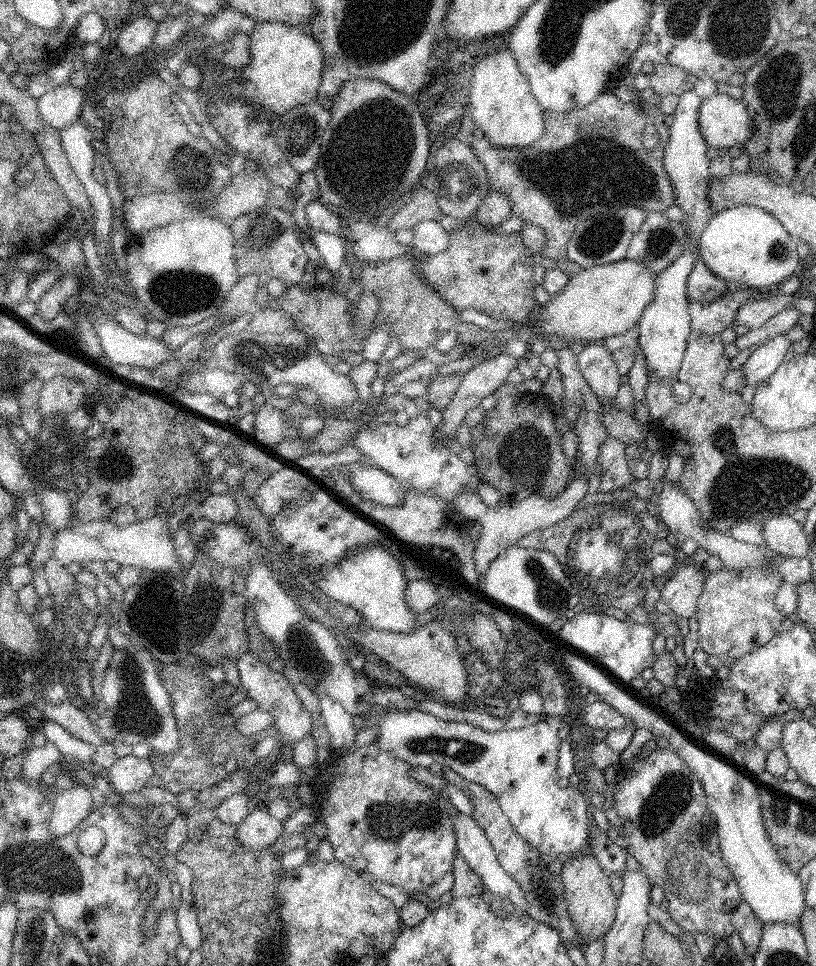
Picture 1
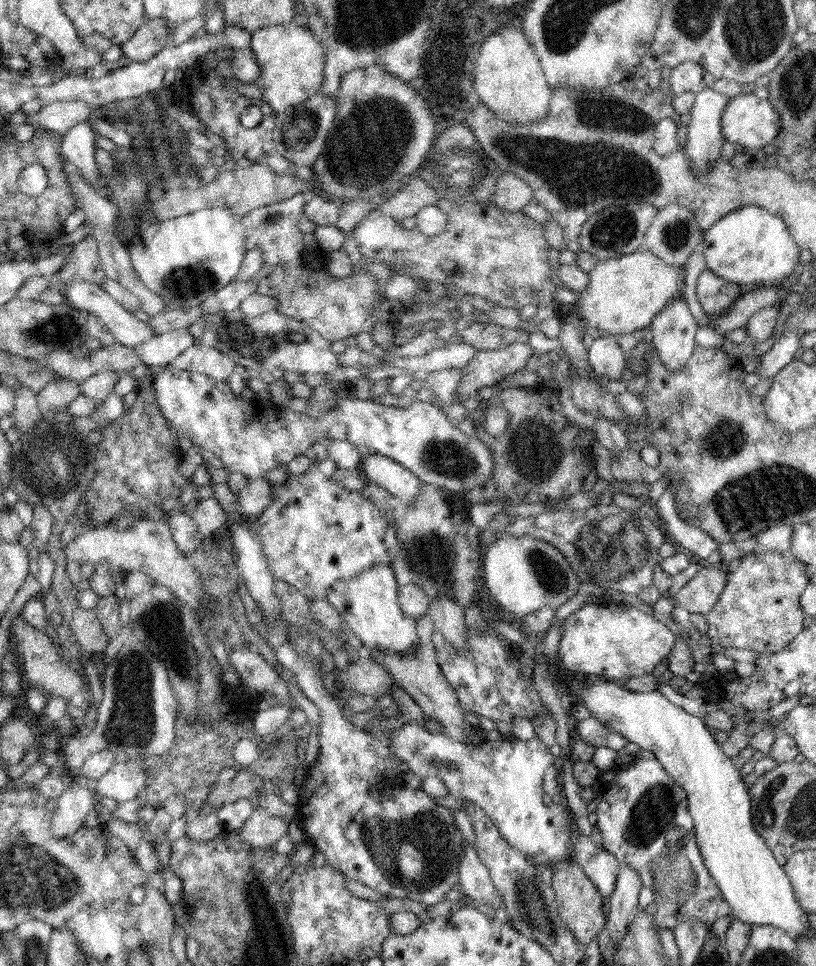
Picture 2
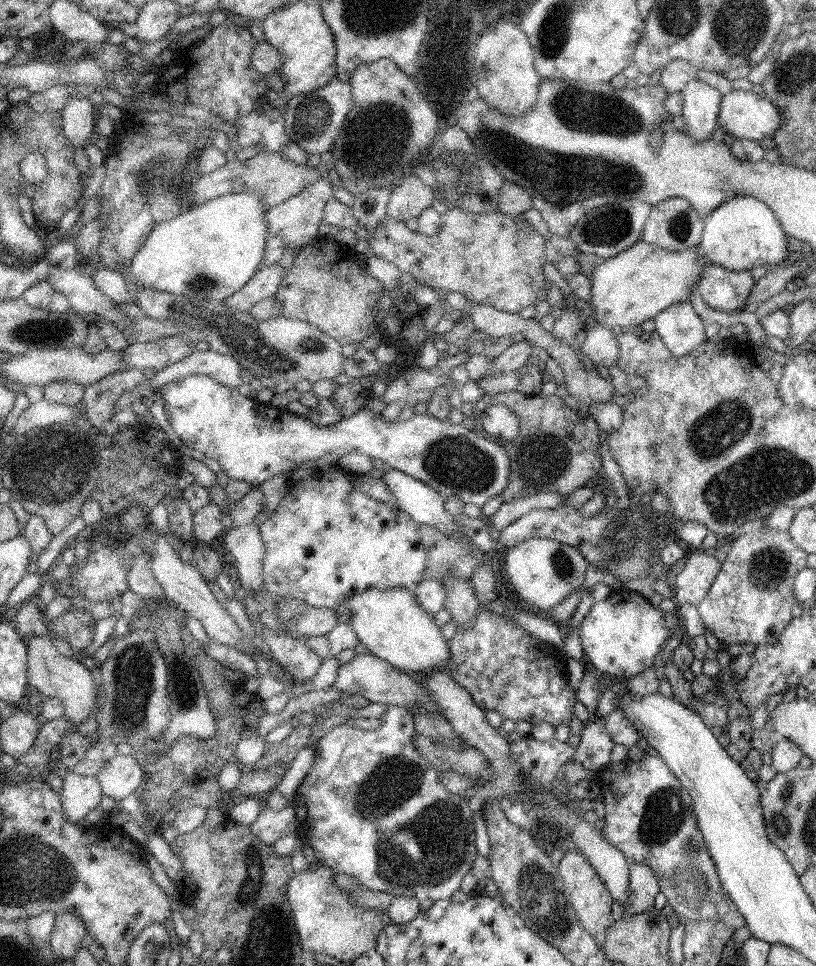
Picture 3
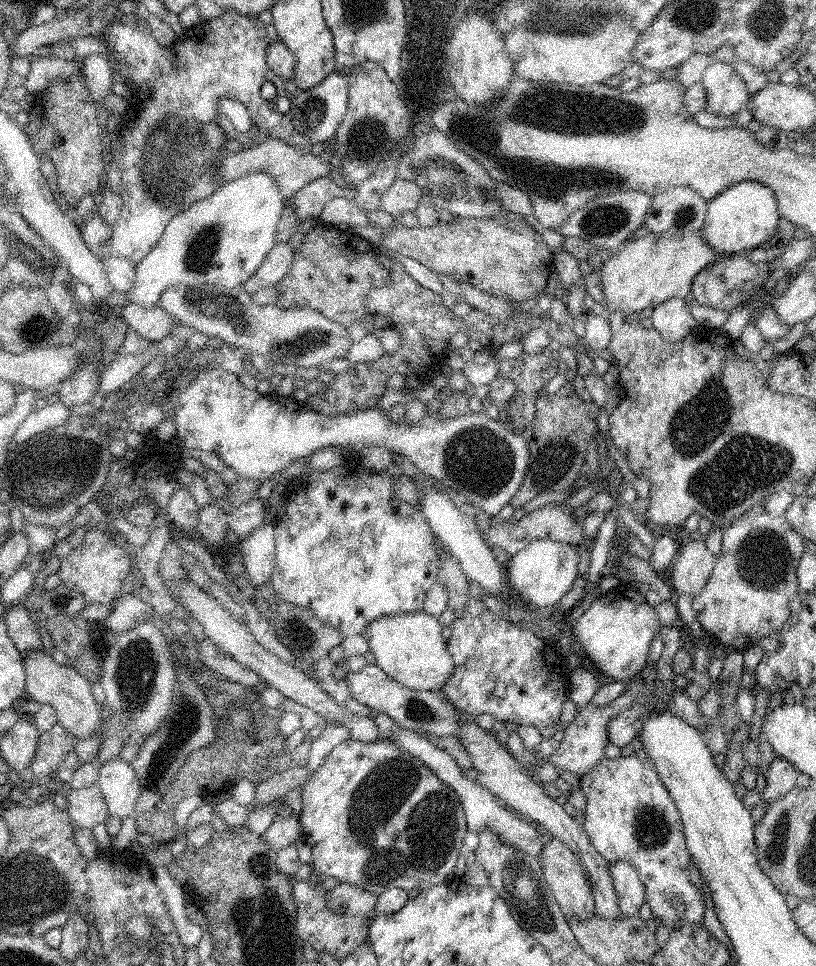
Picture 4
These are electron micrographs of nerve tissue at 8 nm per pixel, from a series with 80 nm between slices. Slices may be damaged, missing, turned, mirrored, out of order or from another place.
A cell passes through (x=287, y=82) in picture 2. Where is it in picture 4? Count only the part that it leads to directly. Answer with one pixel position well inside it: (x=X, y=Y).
(x=300, y=23)

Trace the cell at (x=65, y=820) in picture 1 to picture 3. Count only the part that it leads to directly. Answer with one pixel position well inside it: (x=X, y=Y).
(x=80, y=794)

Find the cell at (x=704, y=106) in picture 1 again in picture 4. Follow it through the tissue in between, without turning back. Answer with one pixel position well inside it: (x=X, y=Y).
(x=786, y=107)

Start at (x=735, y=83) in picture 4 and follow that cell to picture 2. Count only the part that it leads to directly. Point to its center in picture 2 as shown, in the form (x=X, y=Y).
(x=705, y=139)

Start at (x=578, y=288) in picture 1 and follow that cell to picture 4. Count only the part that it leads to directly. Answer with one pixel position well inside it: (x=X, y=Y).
(x=640, y=276)

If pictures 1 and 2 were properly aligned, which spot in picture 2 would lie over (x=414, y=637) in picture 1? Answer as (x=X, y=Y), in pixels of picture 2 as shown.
(x=398, y=645)

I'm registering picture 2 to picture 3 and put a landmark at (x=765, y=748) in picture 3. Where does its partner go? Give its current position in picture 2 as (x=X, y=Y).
(x=764, y=745)

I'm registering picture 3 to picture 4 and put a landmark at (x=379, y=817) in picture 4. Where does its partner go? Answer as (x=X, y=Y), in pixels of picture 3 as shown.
(x=383, y=817)

